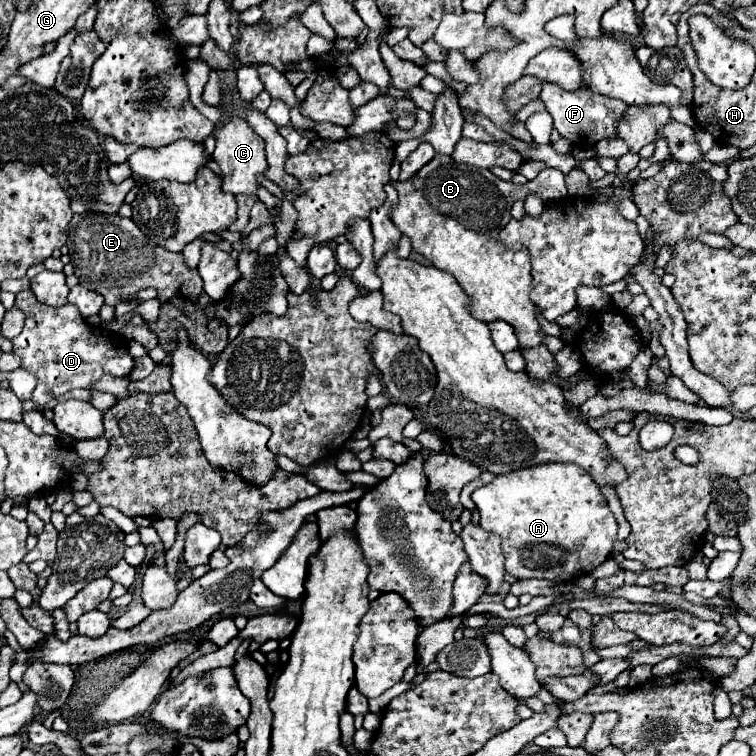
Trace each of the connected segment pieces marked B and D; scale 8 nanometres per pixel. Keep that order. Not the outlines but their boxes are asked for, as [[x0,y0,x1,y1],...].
[[390,155,566,347],[12,291,134,405]]

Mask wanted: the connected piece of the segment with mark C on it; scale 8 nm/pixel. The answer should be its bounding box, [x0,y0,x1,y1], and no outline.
[212,117,266,195]

